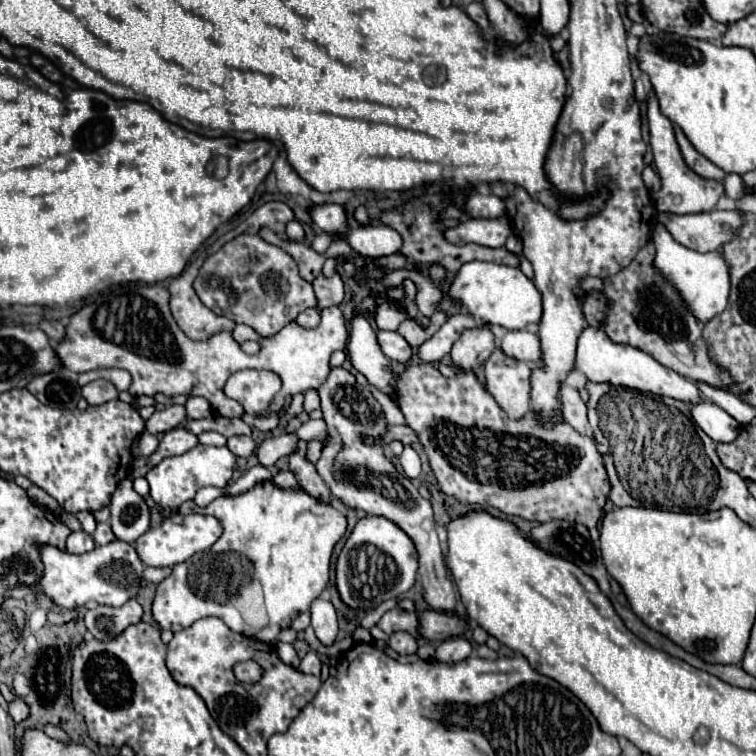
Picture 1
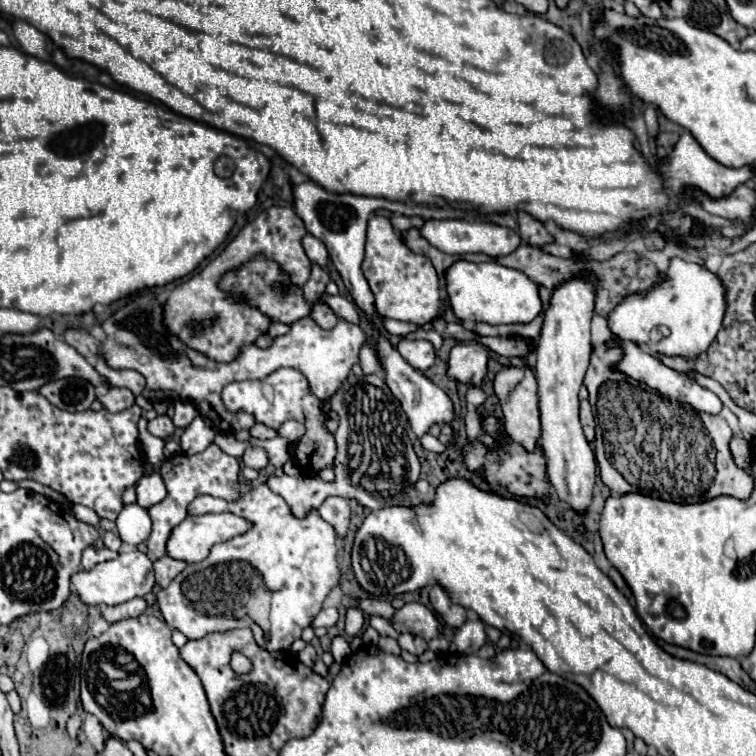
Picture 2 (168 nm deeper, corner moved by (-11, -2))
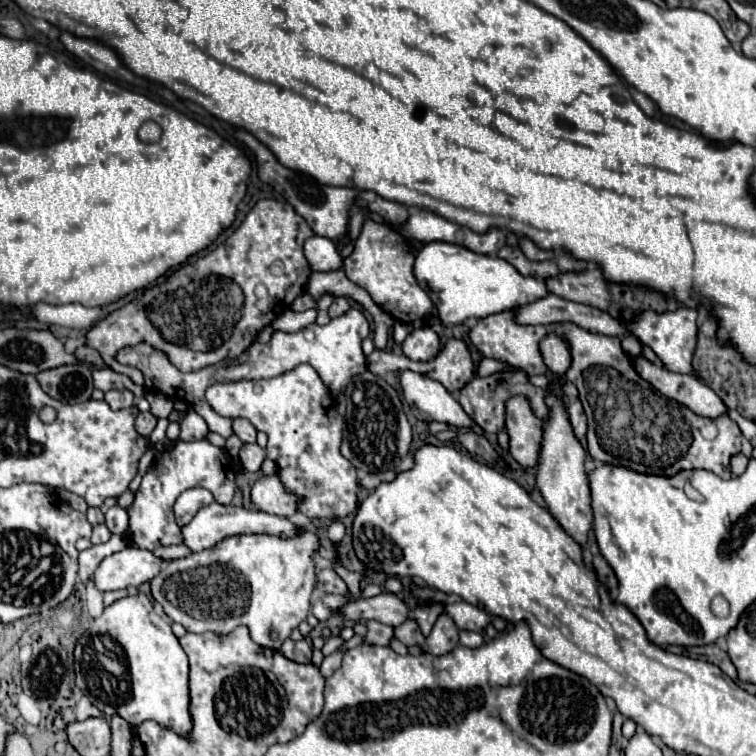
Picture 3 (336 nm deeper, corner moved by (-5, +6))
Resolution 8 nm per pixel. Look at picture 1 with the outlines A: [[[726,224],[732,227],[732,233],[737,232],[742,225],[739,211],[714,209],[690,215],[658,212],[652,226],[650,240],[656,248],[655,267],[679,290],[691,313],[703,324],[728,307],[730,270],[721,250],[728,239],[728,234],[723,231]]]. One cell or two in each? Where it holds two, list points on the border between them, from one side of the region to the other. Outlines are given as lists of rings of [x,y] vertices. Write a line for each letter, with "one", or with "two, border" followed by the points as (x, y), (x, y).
A: two, border (656, 221), (659, 221), (677, 241), (685, 246), (701, 252), (720, 249)

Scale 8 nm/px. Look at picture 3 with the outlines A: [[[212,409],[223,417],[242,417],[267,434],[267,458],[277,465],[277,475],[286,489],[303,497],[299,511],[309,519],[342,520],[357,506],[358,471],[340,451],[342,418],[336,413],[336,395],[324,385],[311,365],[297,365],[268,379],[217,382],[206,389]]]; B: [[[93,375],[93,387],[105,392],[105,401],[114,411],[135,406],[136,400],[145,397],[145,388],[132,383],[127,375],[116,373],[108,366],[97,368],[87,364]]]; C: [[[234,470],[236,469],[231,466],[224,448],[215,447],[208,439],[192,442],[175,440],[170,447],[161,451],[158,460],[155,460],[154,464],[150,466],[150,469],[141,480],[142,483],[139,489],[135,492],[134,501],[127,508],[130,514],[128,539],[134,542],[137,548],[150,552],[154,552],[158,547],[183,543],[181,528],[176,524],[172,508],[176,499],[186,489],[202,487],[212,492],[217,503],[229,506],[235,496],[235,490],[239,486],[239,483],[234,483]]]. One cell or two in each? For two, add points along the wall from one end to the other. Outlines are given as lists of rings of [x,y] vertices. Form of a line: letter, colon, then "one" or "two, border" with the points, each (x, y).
A: one
B: two, border (104, 391), (110, 388), (126, 388), (136, 399)
C: one

